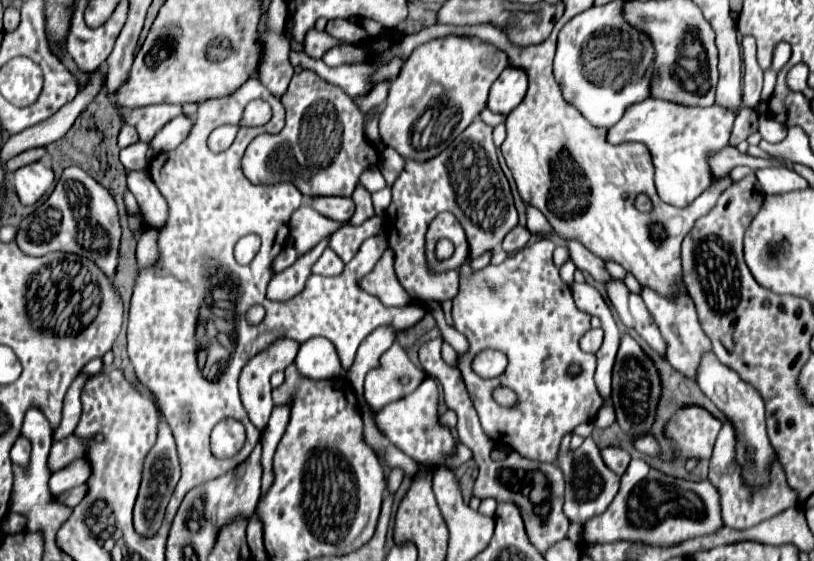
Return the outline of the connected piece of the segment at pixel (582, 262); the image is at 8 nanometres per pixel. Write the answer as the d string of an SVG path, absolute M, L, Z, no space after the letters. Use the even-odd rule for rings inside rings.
M568 240L568 250L570 250L570 258L578 270L588 272L600 284L604 284L604 280L612 280L612 276L604 268L604 262L598 256L594 256L592 252L588 252L580 242Z

